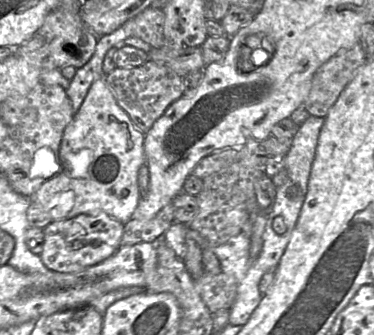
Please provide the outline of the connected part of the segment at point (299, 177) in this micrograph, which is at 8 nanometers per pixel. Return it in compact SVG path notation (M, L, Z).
M310 115L298 128L293 138L292 146L285 156L285 170L287 178L285 182L276 187L276 197L268 216L281 216L288 229L294 229L299 218L308 189L308 182L312 163L315 157L320 130L325 118Z

